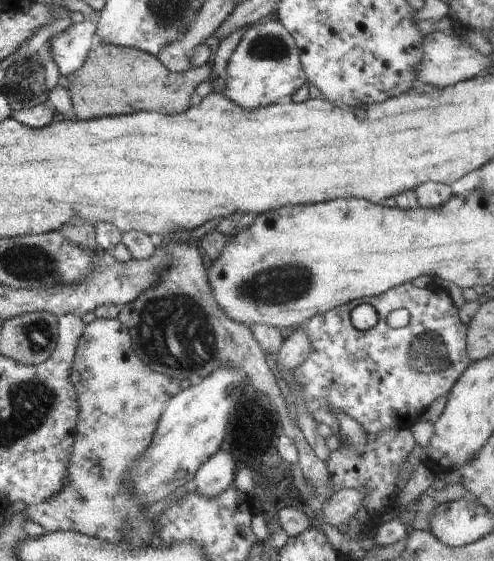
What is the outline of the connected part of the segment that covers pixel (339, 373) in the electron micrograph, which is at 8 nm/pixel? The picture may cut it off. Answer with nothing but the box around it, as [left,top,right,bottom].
[292,282,472,441]

